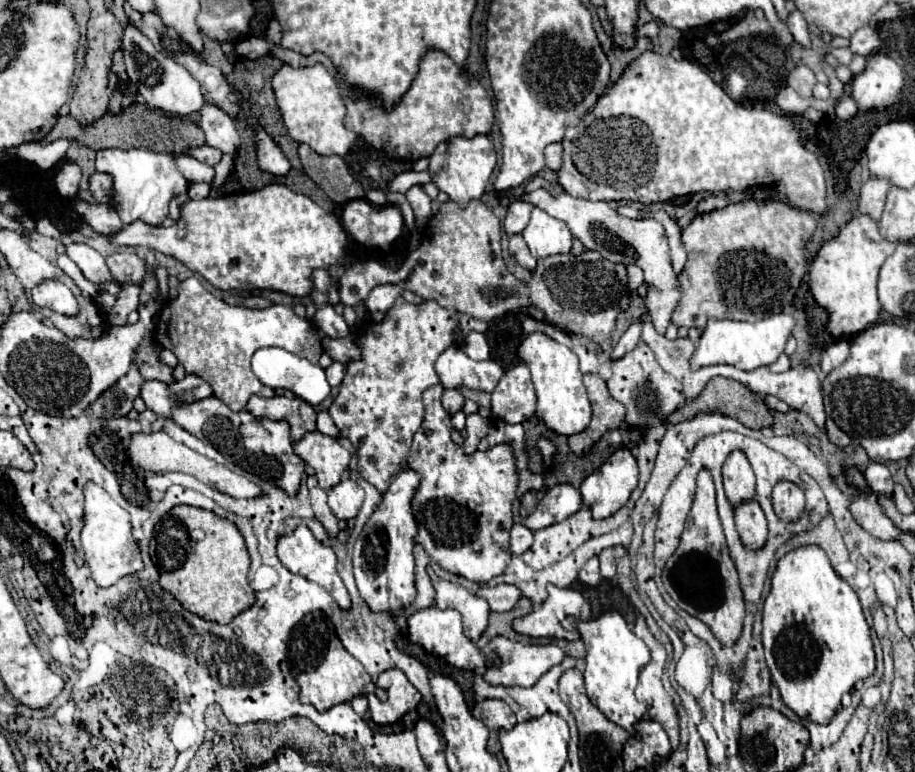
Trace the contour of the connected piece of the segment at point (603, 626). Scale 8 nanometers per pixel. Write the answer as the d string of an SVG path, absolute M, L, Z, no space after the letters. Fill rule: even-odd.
M605 612L599 618L579 622L577 630L581 632L581 638L585 642L585 688L589 700L615 724L625 728L627 732L633 732L633 726L645 718L647 708L641 704L633 690L637 686L637 678L641 668L649 662L649 648L641 638L637 638L625 618L619 612Z

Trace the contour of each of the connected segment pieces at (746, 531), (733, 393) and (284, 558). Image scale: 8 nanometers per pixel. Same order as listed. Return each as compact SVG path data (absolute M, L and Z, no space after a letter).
M755 500L741 504L735 508L735 524L737 532L741 536L741 542L749 550L759 550L767 542L767 520L763 516L763 510Z
M721 376L709 380L707 386L703 388L703 392L695 400L689 400L683 408L669 414L665 418L665 424L679 424L683 420L689 420L689 418L701 414L701 412L719 412L719 414L731 416L731 418L739 420L741 424L745 424L747 428L769 428L773 424L773 416L769 414L769 408L765 406L765 402L757 394L753 394L743 384L739 384L735 380L729 380L729 378L721 378Z
M299 526L299 528L295 528L293 532L289 532L289 534L285 534L285 536L281 536L281 538L277 540L277 558L279 558L291 572L301 574L301 576L305 576L305 578L309 578L309 580L321 584L321 586L337 600L337 604L339 604L343 610L347 610L347 608L351 606L351 598L349 598L349 594L347 594L347 588L345 588L345 584L341 582L339 572L337 572L337 558L335 558L333 548L323 546L319 540L315 540L315 536L311 534L311 530L309 530L307 526Z

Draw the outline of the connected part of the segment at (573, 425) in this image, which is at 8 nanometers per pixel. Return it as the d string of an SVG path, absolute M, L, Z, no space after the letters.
M541 332L529 334L519 344L517 354L531 370L531 380L537 392L537 416L543 418L543 422L557 434L571 436L575 432L583 432L591 420L591 406L581 382L583 374L579 370L577 356L565 344L559 344Z

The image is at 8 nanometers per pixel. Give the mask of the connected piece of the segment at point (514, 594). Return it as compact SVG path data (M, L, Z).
M497 584L497 586L481 586L475 594L485 598L493 612L507 612L517 604L521 590L513 584Z

